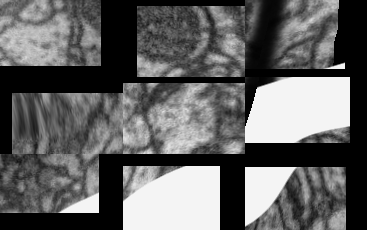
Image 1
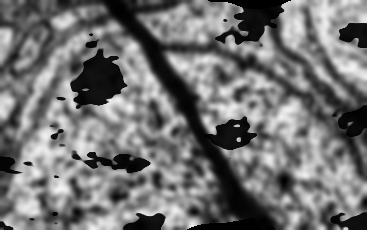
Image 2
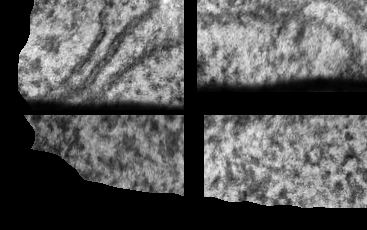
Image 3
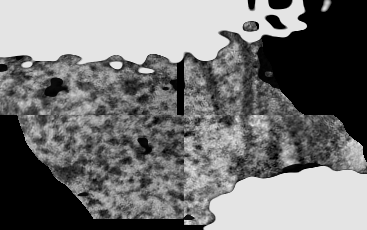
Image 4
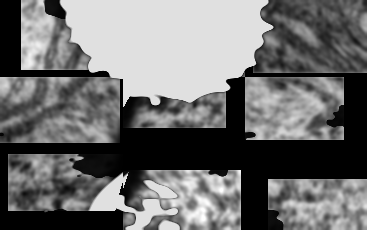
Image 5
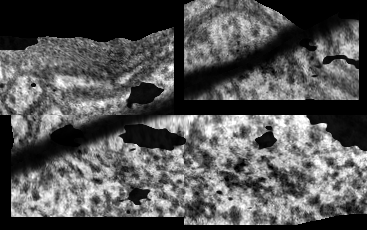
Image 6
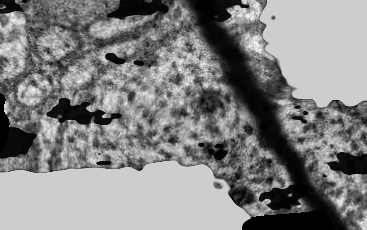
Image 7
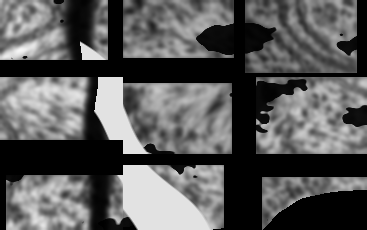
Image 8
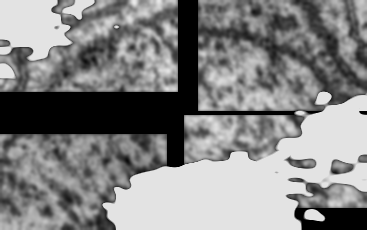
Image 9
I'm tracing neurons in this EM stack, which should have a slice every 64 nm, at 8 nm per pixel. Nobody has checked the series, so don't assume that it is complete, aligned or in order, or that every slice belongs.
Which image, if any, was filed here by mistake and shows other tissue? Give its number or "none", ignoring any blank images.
1

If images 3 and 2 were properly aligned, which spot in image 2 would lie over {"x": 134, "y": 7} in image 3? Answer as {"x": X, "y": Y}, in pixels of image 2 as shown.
{"x": 290, "y": 37}

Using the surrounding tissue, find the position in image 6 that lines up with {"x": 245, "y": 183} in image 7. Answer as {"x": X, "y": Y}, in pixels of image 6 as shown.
{"x": 193, "y": 192}

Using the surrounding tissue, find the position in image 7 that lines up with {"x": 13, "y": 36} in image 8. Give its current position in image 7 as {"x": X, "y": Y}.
{"x": 53, "y": 56}

